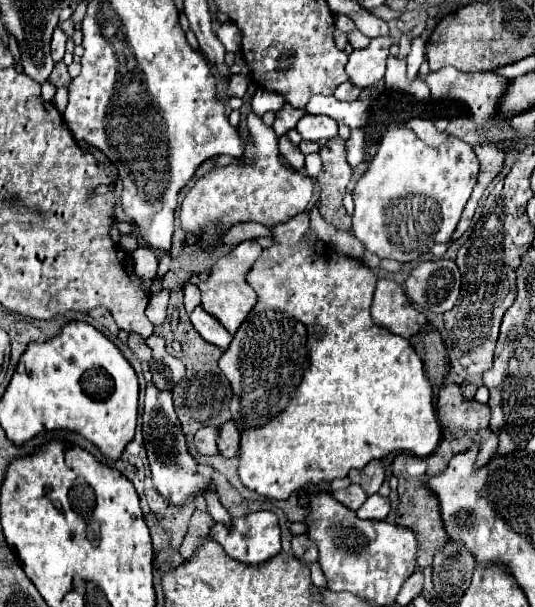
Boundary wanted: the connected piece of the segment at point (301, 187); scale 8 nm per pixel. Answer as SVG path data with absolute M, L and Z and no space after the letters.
M250 111L244 155L226 167L214 165L196 181L180 205L180 223L186 235L196 237L200 251L208 257L214 257L222 247L222 237L232 225L254 221L266 227L276 227L306 211L310 201L312 179L304 173L288 169L280 161L278 137L274 129L266 127L262 119Z

